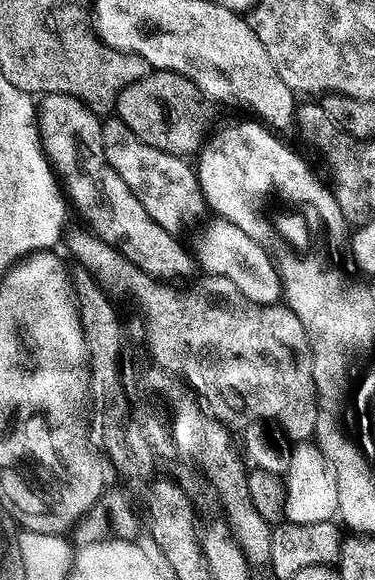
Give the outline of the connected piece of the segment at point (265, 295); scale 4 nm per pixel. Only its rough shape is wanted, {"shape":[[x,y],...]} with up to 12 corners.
{"shape":[[234,225],[215,227],[197,262],[260,306],[284,288],[262,245]]}

